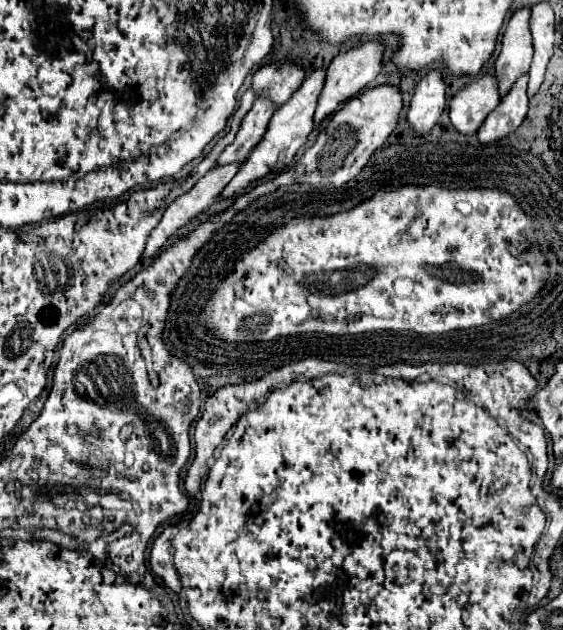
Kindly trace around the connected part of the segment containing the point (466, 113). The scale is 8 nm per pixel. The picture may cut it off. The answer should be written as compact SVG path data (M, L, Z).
M493 75L475 77L451 101L451 123L459 135L471 137L479 131L487 115L499 105L499 93Z

